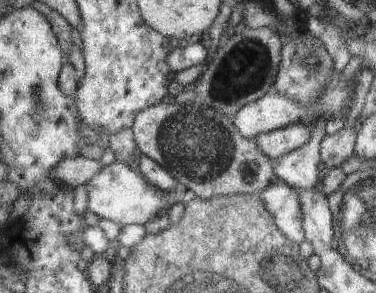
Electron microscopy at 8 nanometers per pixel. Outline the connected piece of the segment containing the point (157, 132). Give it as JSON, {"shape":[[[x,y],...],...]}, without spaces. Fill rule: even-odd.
{"shape":[[[200,101],[148,106],[135,118],[131,130],[140,153],[160,164],[178,182],[179,188],[194,192],[195,197],[201,200],[234,194],[258,195],[279,178],[270,159],[258,150],[254,139],[242,137],[231,118],[226,118],[219,110],[202,106]]]}

